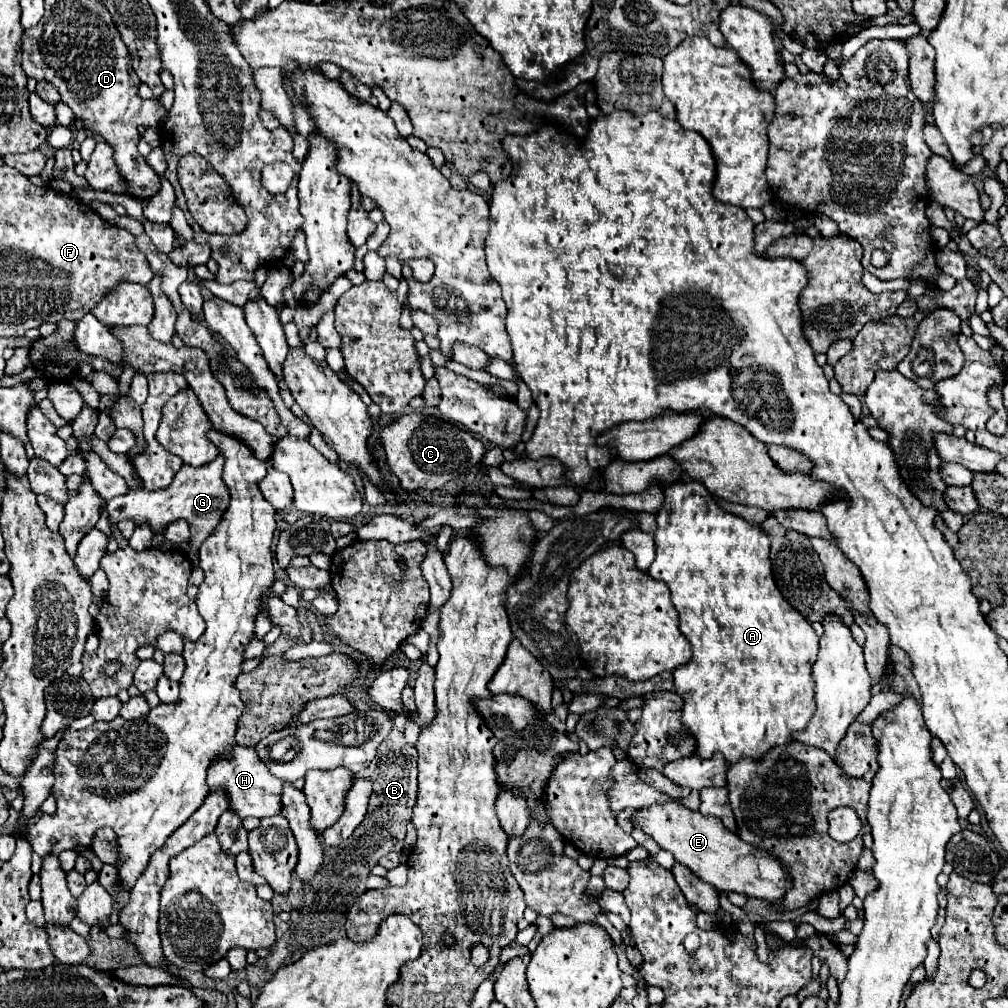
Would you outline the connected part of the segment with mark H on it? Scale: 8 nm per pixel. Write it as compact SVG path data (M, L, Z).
M234 745L230 751L230 757L214 759L208 767L206 781L208 781L210 793L216 791L218 787L224 789L230 811L236 813L240 819L246 819L246 817L262 819L262 817L272 817L272 815L280 813L280 795L282 795L284 783L278 781L278 777L270 775L266 765L262 765L262 761L258 759L256 749L252 749L252 747Z

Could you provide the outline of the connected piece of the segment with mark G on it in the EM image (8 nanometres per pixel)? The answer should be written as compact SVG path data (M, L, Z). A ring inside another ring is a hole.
M216 457L210 465L202 465L200 469L192 469L188 465L182 465L178 475L174 477L172 485L158 491L146 491L136 489L128 491L122 497L114 497L112 501L104 503L104 511L108 515L108 523L116 525L120 521L132 521L136 527L150 523L172 523L176 519L186 519L192 531L188 557L198 567L198 549L200 543L214 531L214 525L218 525L222 513L226 511L226 487L222 485L222 457Z

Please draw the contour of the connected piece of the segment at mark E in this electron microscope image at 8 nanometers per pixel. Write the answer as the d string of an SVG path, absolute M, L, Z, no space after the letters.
M666 801L636 809L630 821L634 827L640 827L646 835L650 835L664 851L672 853L678 863L686 865L702 881L712 883L718 891L736 891L768 903L778 901L778 897L786 891L786 887L778 887L758 875L758 849L746 845L740 837L736 837L736 833L728 831L718 817L702 815L700 811L692 811L678 801Z

